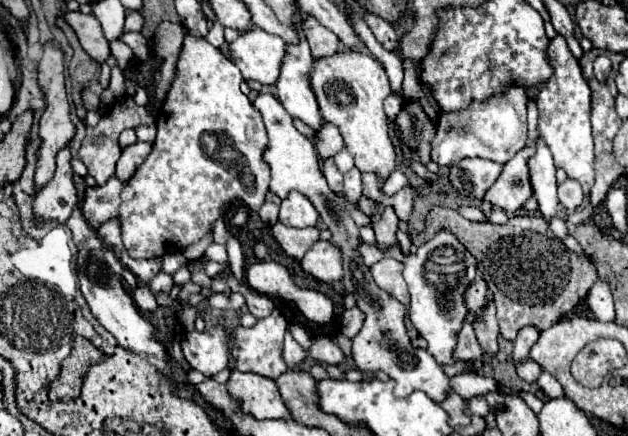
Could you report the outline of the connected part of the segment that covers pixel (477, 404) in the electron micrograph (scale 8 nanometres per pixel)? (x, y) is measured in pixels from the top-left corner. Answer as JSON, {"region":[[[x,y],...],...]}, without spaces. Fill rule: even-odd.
{"region":[[[477,396],[477,398],[473,398],[473,400],[469,402],[469,410],[471,410],[473,414],[477,414],[477,416],[481,416],[481,418],[485,420],[487,414],[489,414],[489,404],[485,402],[483,396]]]}

